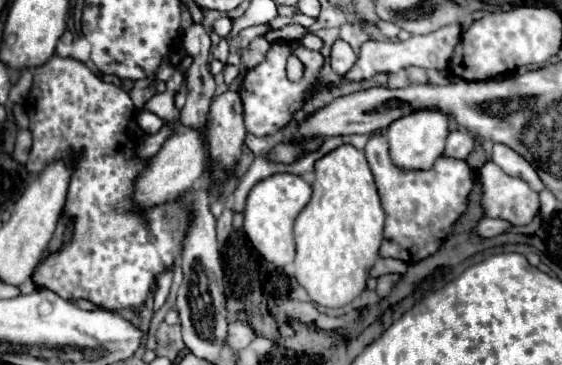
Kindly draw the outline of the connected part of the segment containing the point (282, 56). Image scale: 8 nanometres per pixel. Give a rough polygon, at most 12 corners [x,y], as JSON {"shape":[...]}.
{"shape":[[277,42],[245,74],[239,94],[255,136],[281,130],[317,82],[319,52],[297,48],[305,72],[285,74]]}

